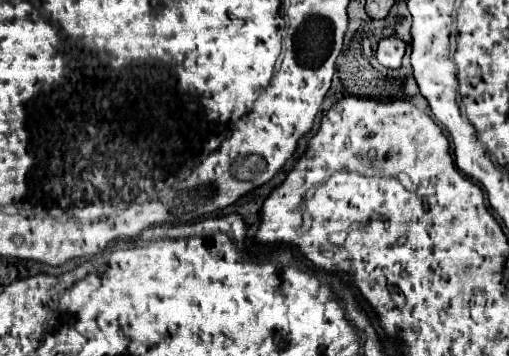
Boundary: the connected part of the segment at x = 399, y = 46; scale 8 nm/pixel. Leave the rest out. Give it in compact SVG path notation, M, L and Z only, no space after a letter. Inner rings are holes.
M383 38L383 40L379 42L377 60L379 60L385 68L397 70L397 68L401 66L403 54L405 54L405 42L403 42L403 40L399 40L399 38Z

